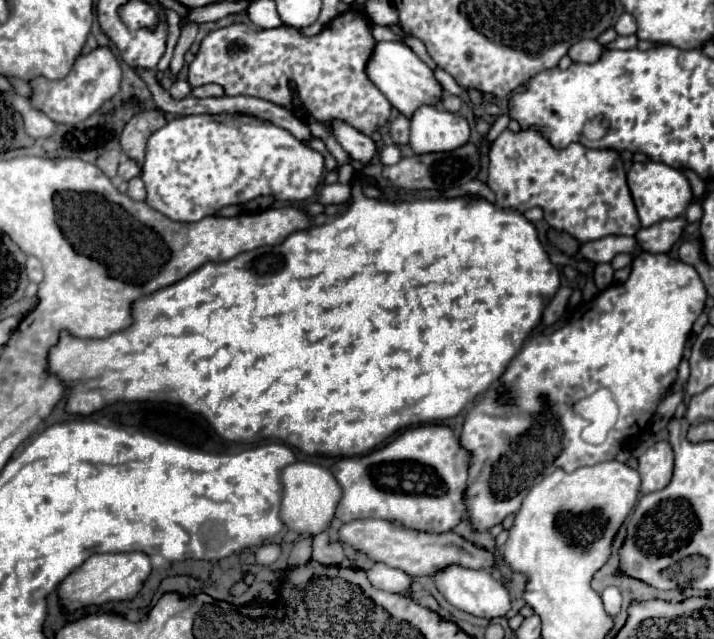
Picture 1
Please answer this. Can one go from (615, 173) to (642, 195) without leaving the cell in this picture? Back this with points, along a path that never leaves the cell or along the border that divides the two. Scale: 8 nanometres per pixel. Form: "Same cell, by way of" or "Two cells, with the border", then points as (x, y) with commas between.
Two cells, with the border (627, 166), (626, 181), (633, 202), (635, 203), (635, 208), (642, 227)

